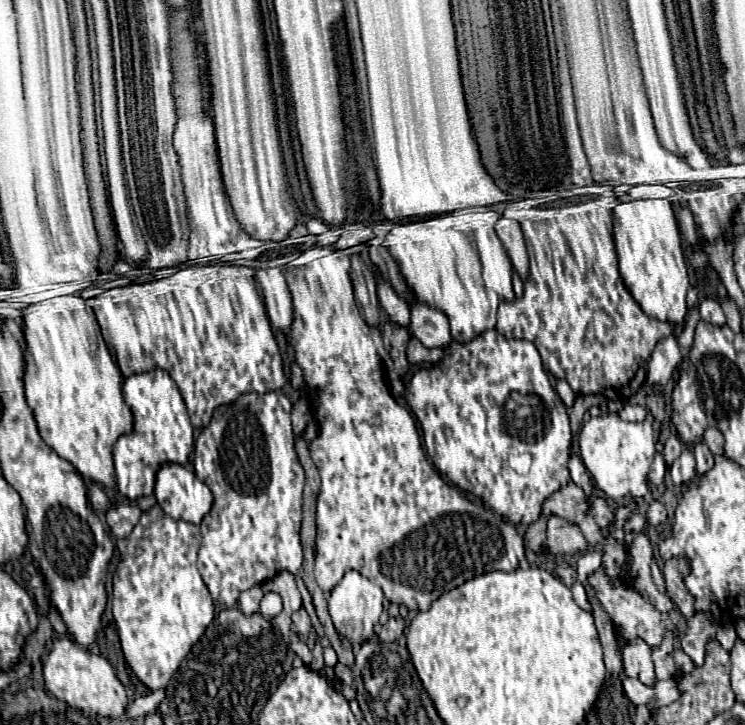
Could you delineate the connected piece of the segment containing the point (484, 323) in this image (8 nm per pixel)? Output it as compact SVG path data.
M490 205L456 209L444 215L429 215L430 219L423 220L424 217L421 217L421 221L414 223L398 223L382 243L388 249L388 253L396 259L400 273L404 275L404 281L408 283L415 299L440 309L448 317L450 333L456 341L470 341L470 337L494 329L498 305L502 301L514 301L510 281L512 263L494 231L494 223L500 219L500 215L496 211L479 206Z

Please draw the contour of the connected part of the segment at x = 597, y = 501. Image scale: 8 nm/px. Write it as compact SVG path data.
M590 497L588 515L592 515L600 527L608 527L614 521L614 511L604 497Z

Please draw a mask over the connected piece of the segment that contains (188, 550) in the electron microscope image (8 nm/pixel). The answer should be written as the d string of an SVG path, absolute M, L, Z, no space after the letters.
M154 505L150 511L142 513L138 525L128 535L128 539L118 541L118 549L120 563L114 573L112 615L118 627L124 659L146 687L150 687L152 691L164 689L170 677L176 673L180 661L188 655L192 645L206 631L206 625L210 625L210 621L214 619L212 597L196 567L196 555L200 549L200 529L188 521L176 521L168 517L158 505Z

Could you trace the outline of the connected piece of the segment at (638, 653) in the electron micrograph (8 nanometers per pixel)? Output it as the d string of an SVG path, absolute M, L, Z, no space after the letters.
M634 637L622 643L622 659L624 659L624 673L628 677L636 677L646 685L656 681L654 677L654 663L650 659L650 647L644 639Z

